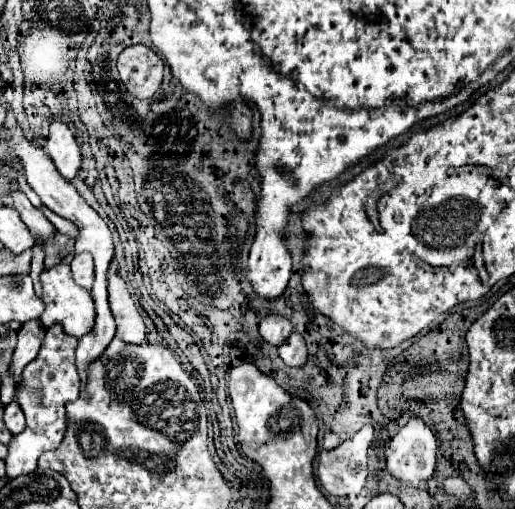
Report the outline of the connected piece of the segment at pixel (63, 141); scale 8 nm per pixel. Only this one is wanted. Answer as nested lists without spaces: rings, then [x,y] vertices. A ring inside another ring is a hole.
[[[57,119],[51,123],[45,149],[47,149],[49,157],[53,159],[57,171],[65,179],[71,181],[77,175],[77,171],[81,169],[81,149],[75,141],[73,131],[69,129],[69,125],[65,121]]]

